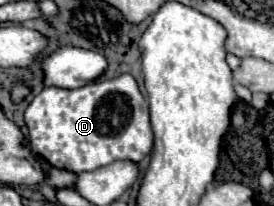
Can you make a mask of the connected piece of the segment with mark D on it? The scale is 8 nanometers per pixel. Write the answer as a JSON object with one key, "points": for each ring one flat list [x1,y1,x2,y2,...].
{"points":[[130,74,112,80,94,80,74,90,44,88,26,108,24,120,30,130,32,150,48,164,76,174,116,160,140,162,154,146,148,102]]}

